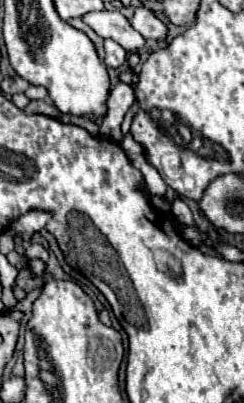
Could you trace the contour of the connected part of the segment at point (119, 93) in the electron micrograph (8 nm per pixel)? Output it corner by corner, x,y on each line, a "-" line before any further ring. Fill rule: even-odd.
118,83
106,101
106,115
102,119
100,129
120,129
122,119
130,109
132,101
134,101
132,87
126,83

